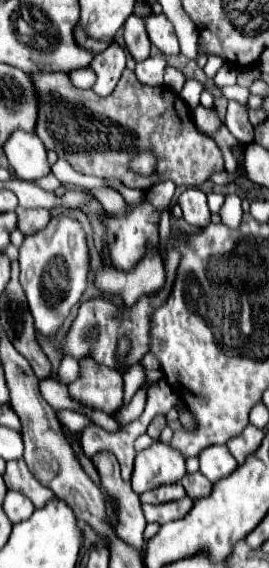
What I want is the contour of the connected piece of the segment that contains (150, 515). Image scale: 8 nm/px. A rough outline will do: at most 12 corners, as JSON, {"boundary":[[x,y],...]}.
{"boundary":[[189,496],[165,504],[143,504],[147,522],[167,524],[193,506]]}

